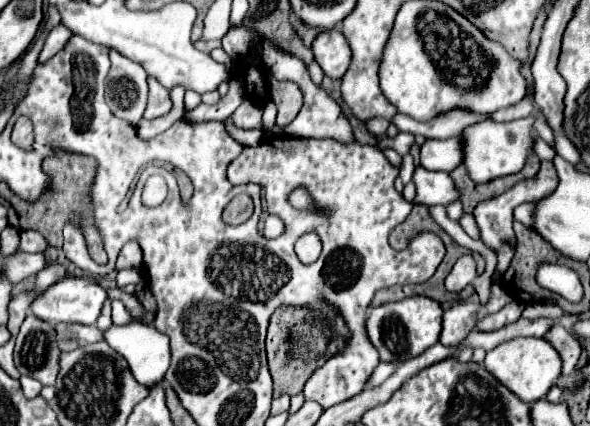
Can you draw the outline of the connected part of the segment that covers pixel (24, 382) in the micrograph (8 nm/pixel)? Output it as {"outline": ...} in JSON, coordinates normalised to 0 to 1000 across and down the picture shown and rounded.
{"outline":[[[36,883],[32,897],[36,897],[36,911],[39,911],[42,934],[59,934],[59,930],[69,920],[69,911],[73,911],[63,892],[56,892],[56,887],[49,887],[49,883]]]}

